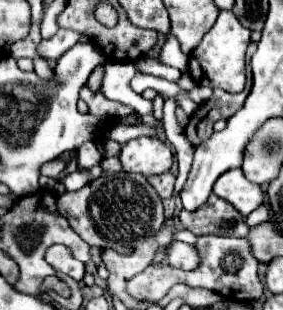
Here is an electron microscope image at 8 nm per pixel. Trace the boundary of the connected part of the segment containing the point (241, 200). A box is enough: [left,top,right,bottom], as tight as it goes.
[214,169,264,217]

